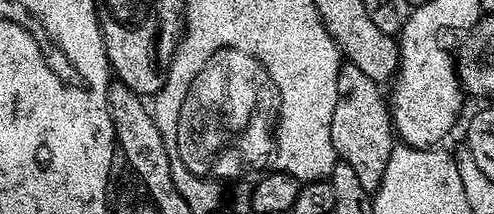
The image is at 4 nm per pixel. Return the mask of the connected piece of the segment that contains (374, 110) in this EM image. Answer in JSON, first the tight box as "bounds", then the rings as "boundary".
{"bounds":[331,62,395,194],"boundary":[[[345,62],[342,63],[337,79],[337,101],[335,114],[331,114],[331,146],[335,146],[338,161],[347,163],[351,170],[359,177],[363,190],[371,194],[376,193],[383,182],[383,174],[387,170],[387,162],[391,158],[391,150],[395,146],[395,133],[393,131],[393,118],[389,115],[389,106],[386,93],[381,93],[382,85],[376,80],[367,78],[359,66]]]}

